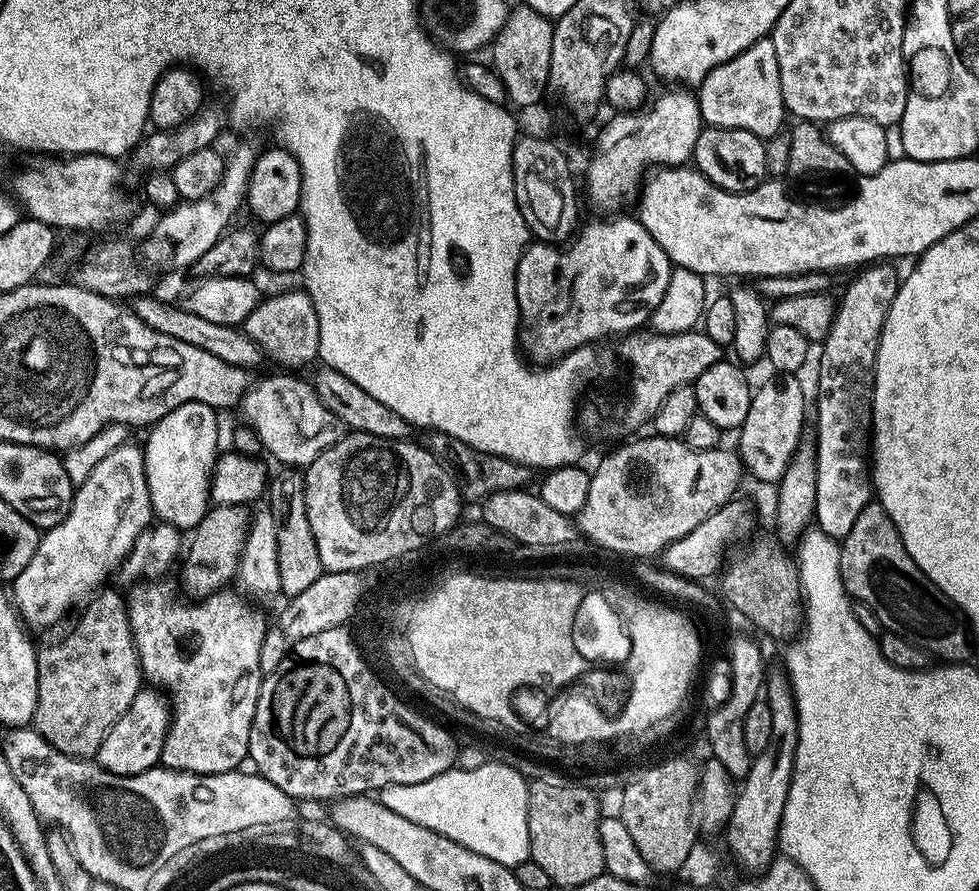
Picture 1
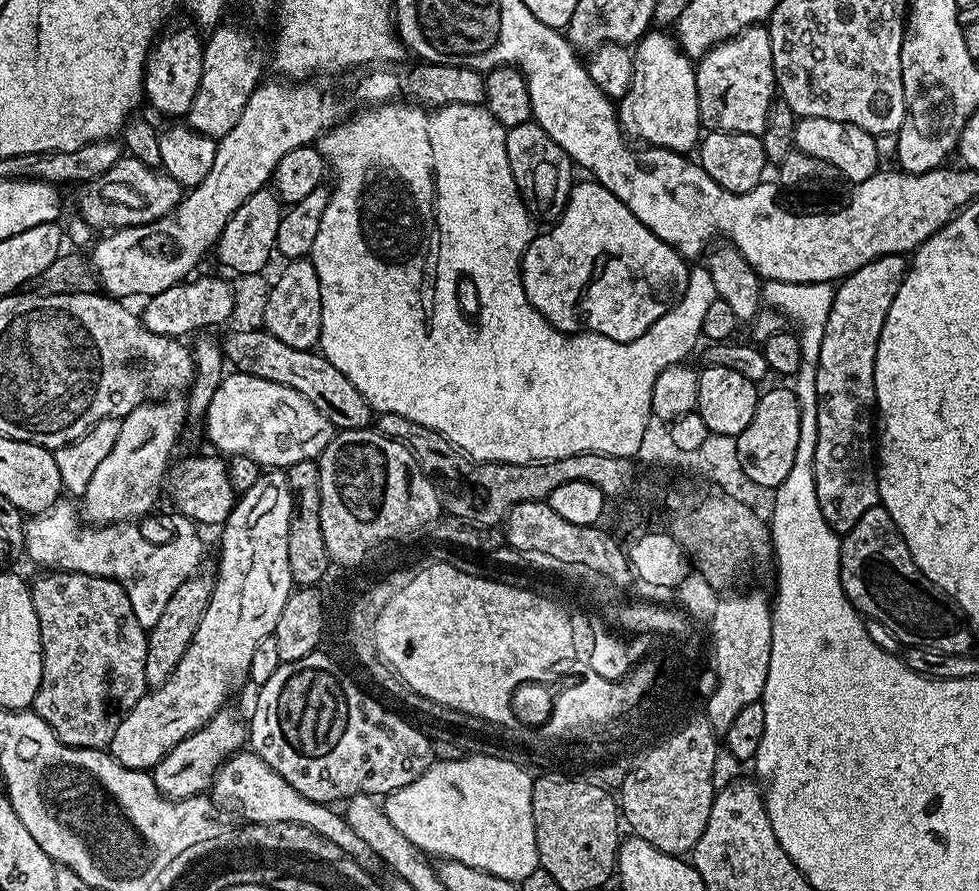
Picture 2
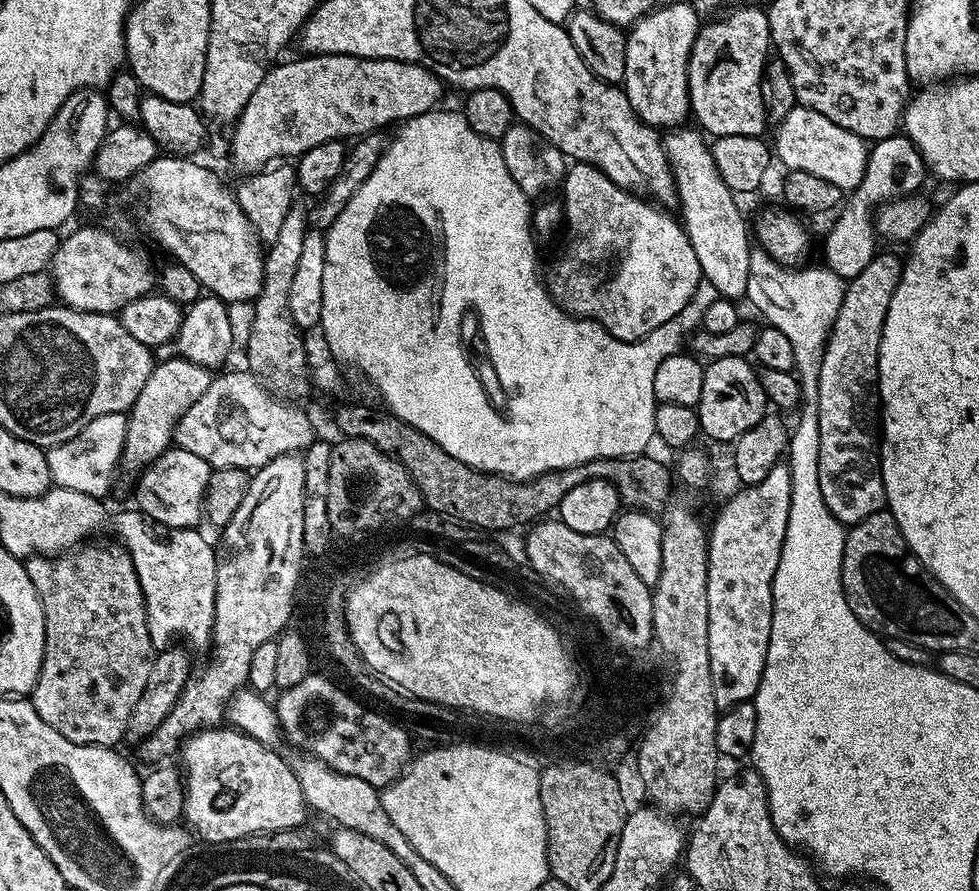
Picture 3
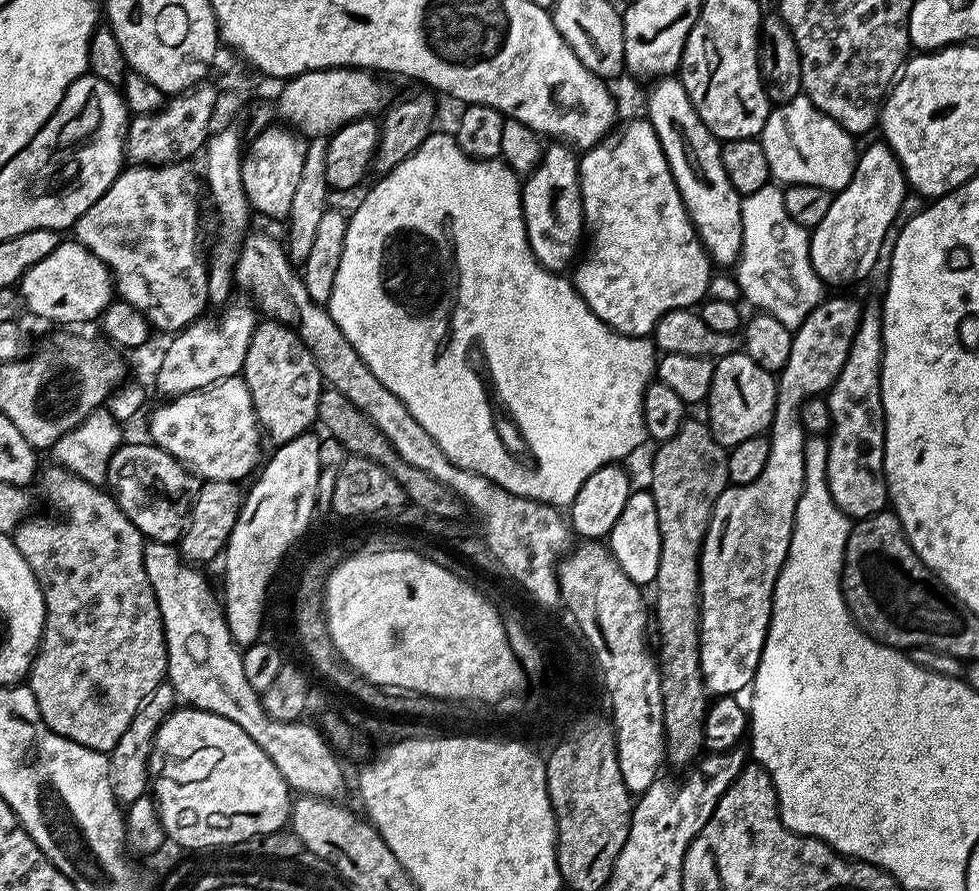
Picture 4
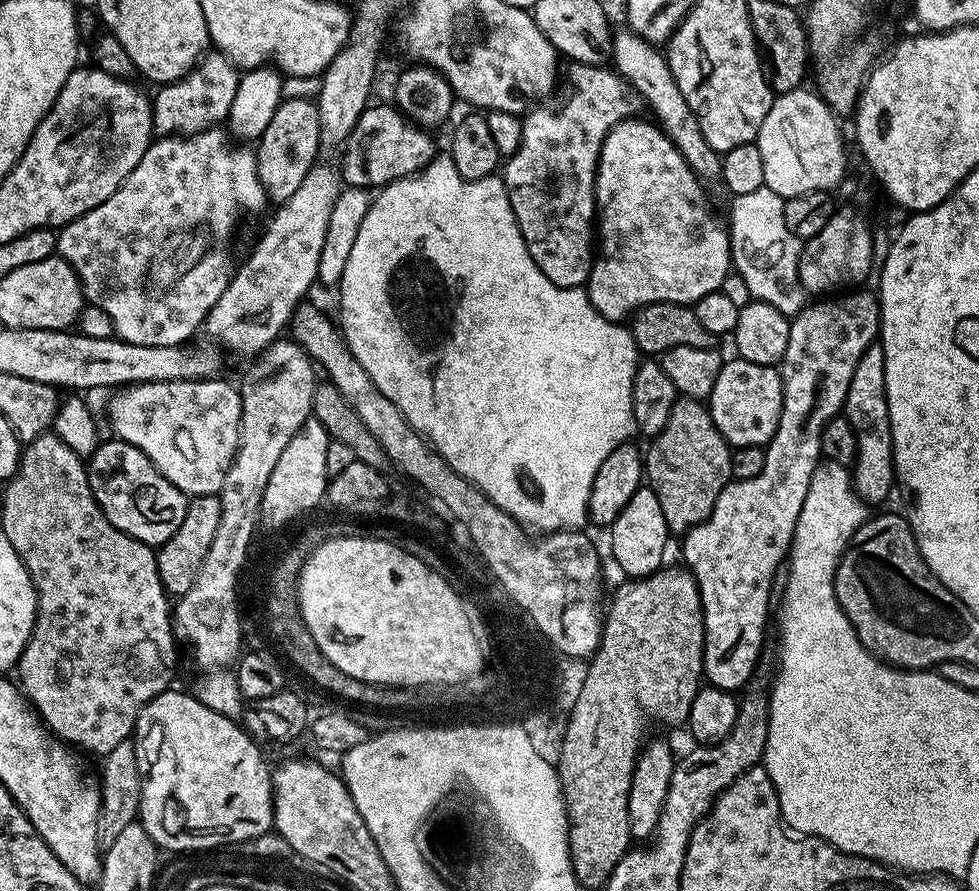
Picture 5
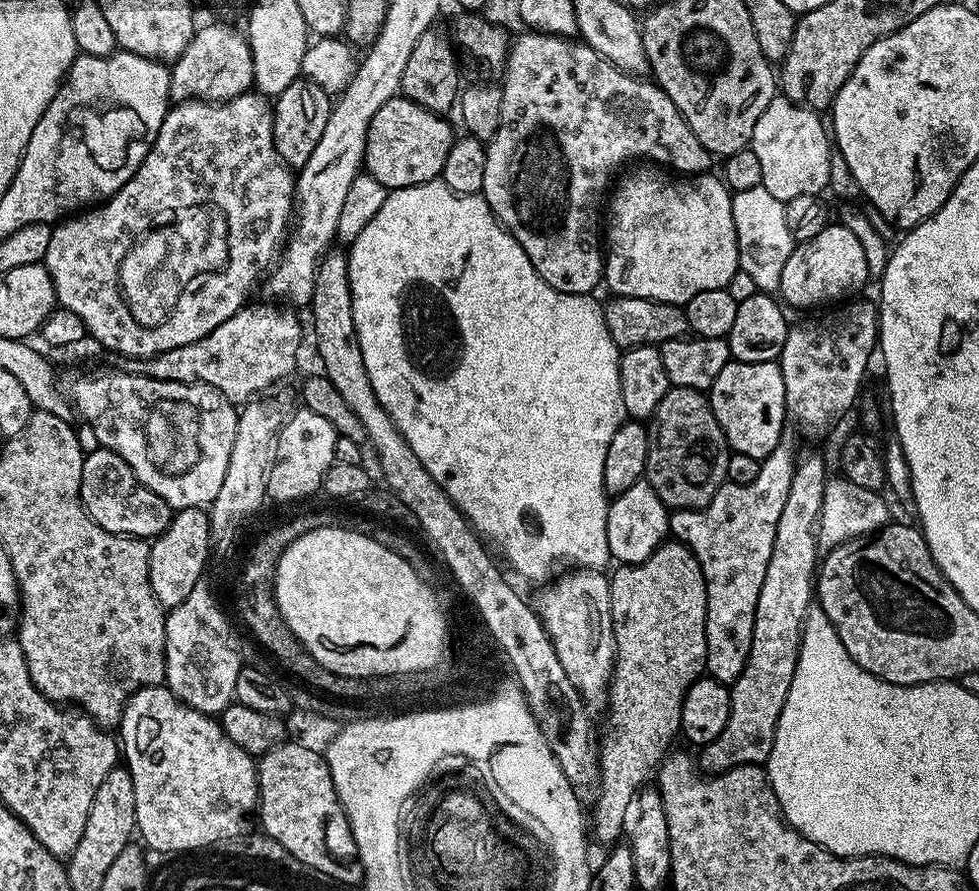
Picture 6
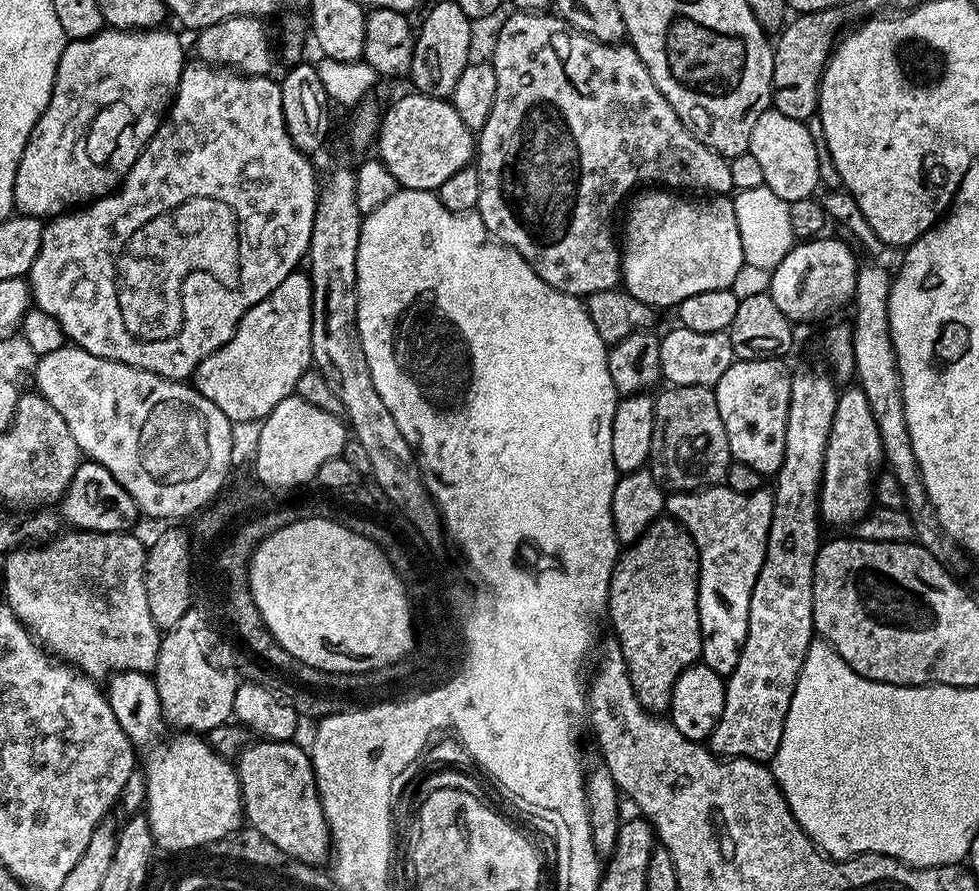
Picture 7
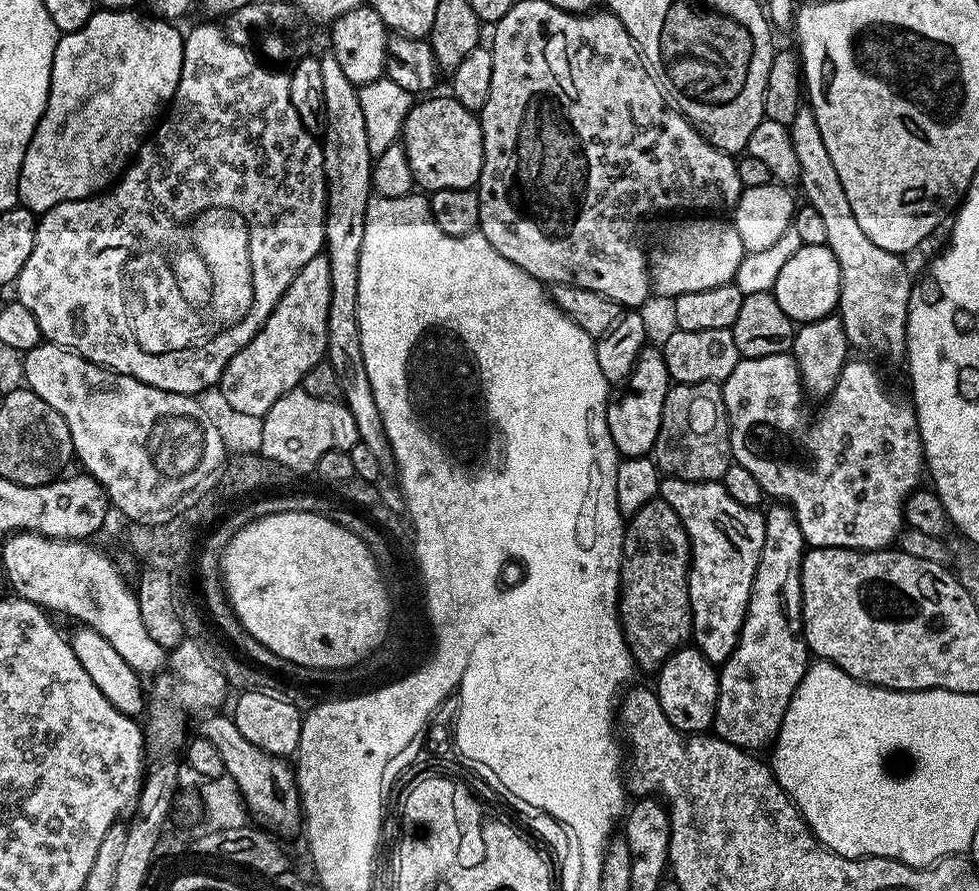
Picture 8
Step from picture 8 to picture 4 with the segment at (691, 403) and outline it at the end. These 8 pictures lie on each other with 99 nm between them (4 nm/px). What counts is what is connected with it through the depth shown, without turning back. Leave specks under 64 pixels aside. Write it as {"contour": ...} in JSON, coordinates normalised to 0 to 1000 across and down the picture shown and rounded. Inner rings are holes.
{"contour":[[[700,470],[696,480],[682,495],[675,497],[667,514],[667,527],[664,535],[664,551],[668,559],[668,568],[672,572],[672,599],[676,599],[676,626],[672,626],[672,644],[668,663],[670,663],[670,694],[668,689],[668,703],[670,698],[670,709],[674,713],[674,736],[672,734],[672,749],[674,751],[674,769],[678,776],[678,829],[680,832],[680,853],[685,857],[699,857],[703,860],[716,847],[719,834],[719,800],[723,798],[725,789],[724,778],[719,770],[719,762],[715,759],[715,618],[721,604],[721,595],[725,590],[725,581],[729,577],[729,568],[733,559],[745,547],[744,536],[744,507],[727,490],[727,481],[723,479],[718,470]]]}

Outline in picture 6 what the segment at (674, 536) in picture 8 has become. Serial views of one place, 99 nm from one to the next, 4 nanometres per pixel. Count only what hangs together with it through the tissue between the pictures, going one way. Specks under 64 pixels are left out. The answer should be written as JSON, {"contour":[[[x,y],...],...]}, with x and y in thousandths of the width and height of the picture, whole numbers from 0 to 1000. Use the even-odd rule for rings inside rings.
{"contour":[[[686,604],[670,615],[668,622],[660,626],[660,631],[638,633],[628,640],[630,642],[623,646],[623,680],[629,722],[629,745],[625,749],[625,767],[621,770],[621,818],[617,826],[615,822],[611,831],[613,890],[603,907],[604,942],[608,946],[610,943],[613,947],[621,947],[620,949],[628,948],[632,944],[629,942],[638,937],[639,921],[652,890],[663,879],[664,870],[682,847],[687,838],[686,829],[696,825],[697,788],[701,783],[701,774],[705,774],[709,764],[720,758],[723,747],[721,653],[717,635],[703,613]]]}

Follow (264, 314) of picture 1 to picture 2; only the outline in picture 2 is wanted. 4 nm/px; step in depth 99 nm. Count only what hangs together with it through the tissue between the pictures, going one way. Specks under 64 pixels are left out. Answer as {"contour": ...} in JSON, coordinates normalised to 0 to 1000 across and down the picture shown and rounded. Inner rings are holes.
{"contour":[[[318,291],[293,293],[291,306],[272,336],[268,368],[269,371],[280,375],[284,384],[292,384],[292,388],[300,388],[304,393],[322,392],[326,387],[329,370],[329,325]]]}

